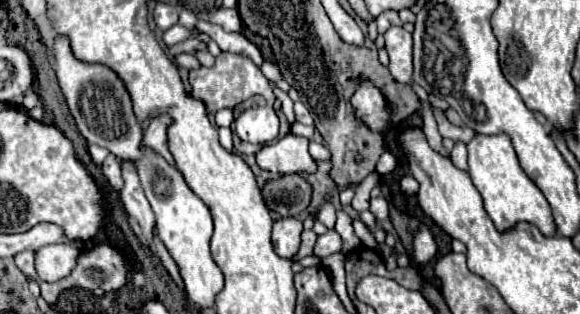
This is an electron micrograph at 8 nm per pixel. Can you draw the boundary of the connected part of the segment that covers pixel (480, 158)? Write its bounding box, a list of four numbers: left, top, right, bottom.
[468,135,556,237]

